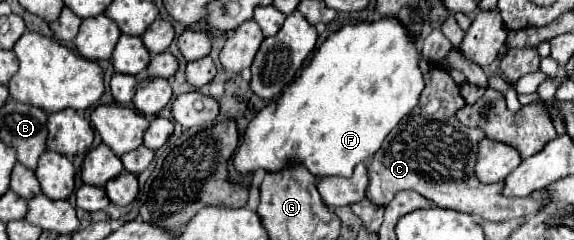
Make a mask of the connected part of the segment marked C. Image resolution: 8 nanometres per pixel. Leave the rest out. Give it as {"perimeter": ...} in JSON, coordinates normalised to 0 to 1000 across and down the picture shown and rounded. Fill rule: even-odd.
{"perimeter":[[[732,267],[732,283],[742,333],[735,417],[721,450],[721,475],[707,483],[672,567],[659,642],[648,650],[648,725],[645,725],[645,775],[638,792],[638,825],[645,842],[672,858],[693,800],[725,792],[760,858],[819,883],[826,900],[857,925],[923,900],[944,875],[955,842],[948,792],[934,792],[920,817],[895,825],[875,808],[878,758],[840,767],[833,750],[829,658],[833,658],[833,600],[843,575],[843,558],[833,533],[805,525],[791,492],[794,458],[801,458],[812,433],[808,408],[801,400],[801,358],[787,333],[787,317],[777,292],[763,275]]]}

